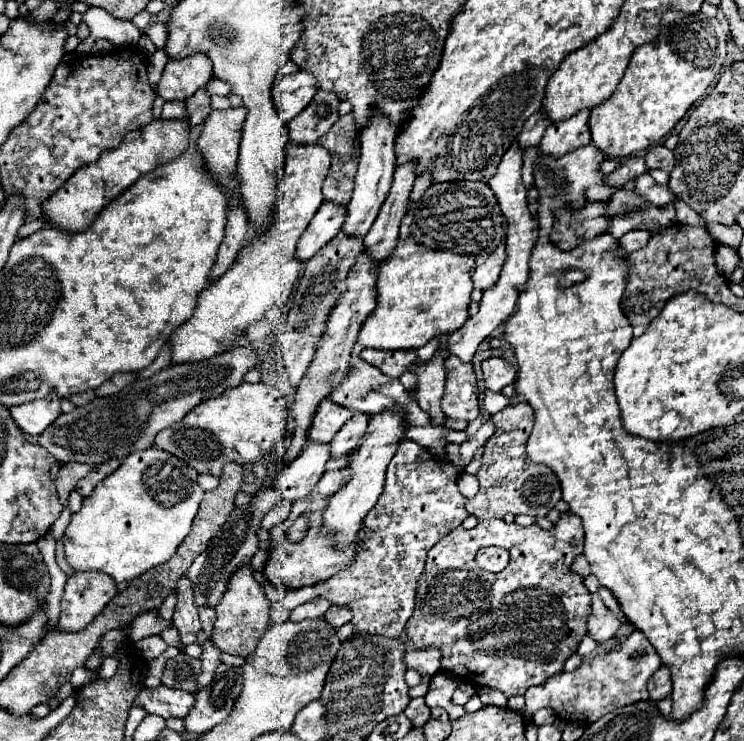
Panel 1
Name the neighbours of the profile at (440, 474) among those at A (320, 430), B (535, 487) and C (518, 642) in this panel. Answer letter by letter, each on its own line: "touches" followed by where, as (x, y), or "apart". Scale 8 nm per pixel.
A: apart
B: touches (465, 507)
C: touches (421, 575)

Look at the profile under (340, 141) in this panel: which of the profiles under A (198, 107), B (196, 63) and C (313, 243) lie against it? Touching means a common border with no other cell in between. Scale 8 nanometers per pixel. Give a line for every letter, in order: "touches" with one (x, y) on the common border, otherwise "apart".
A: apart
B: apart
C: touches (334, 202)

